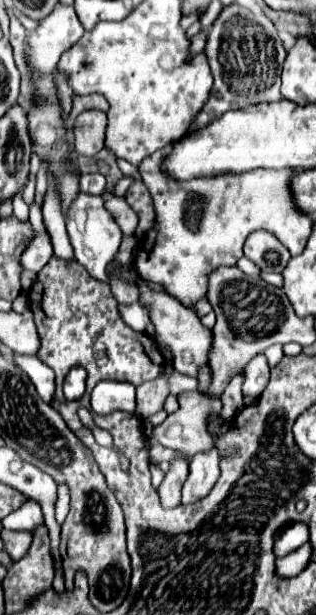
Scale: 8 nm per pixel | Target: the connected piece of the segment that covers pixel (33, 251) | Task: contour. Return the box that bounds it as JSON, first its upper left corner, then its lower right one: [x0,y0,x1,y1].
[21,203,53,273]

